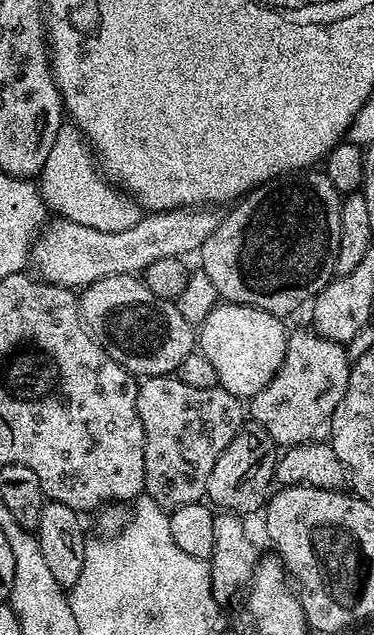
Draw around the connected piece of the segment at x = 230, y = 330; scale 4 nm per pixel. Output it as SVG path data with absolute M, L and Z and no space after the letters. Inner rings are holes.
M217 303L216 309L199 325L198 348L206 358L210 358L210 366L214 366L219 387L241 398L254 397L258 390L265 388L276 377L278 366L282 366L282 358L286 354L288 332L284 324L281 317L266 310L258 310L245 304Z

